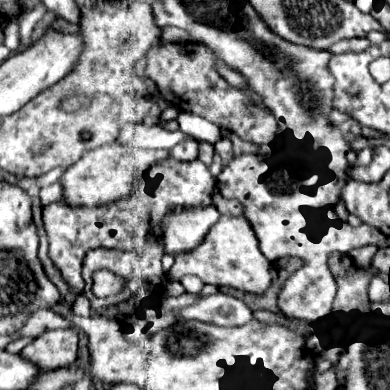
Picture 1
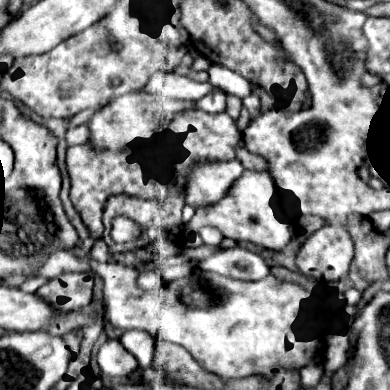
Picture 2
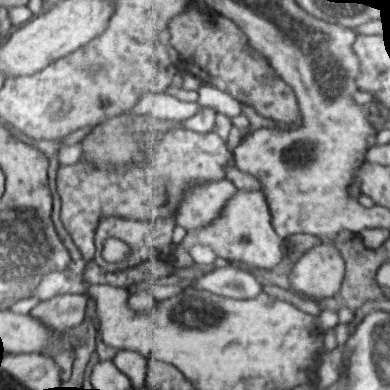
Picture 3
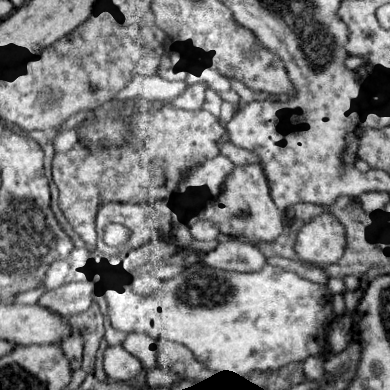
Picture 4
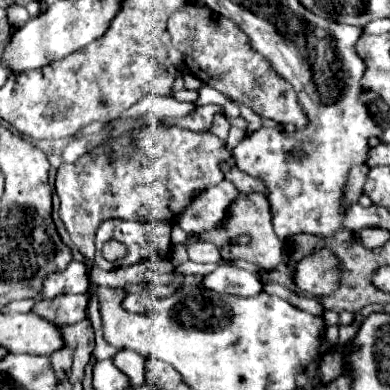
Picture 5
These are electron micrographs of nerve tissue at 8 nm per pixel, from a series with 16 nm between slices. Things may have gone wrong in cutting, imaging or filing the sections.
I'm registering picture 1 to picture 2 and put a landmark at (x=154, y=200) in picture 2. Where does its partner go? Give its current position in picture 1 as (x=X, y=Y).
(x=132, y=252)

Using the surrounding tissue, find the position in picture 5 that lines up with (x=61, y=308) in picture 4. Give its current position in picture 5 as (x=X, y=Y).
(x=54, y=319)

